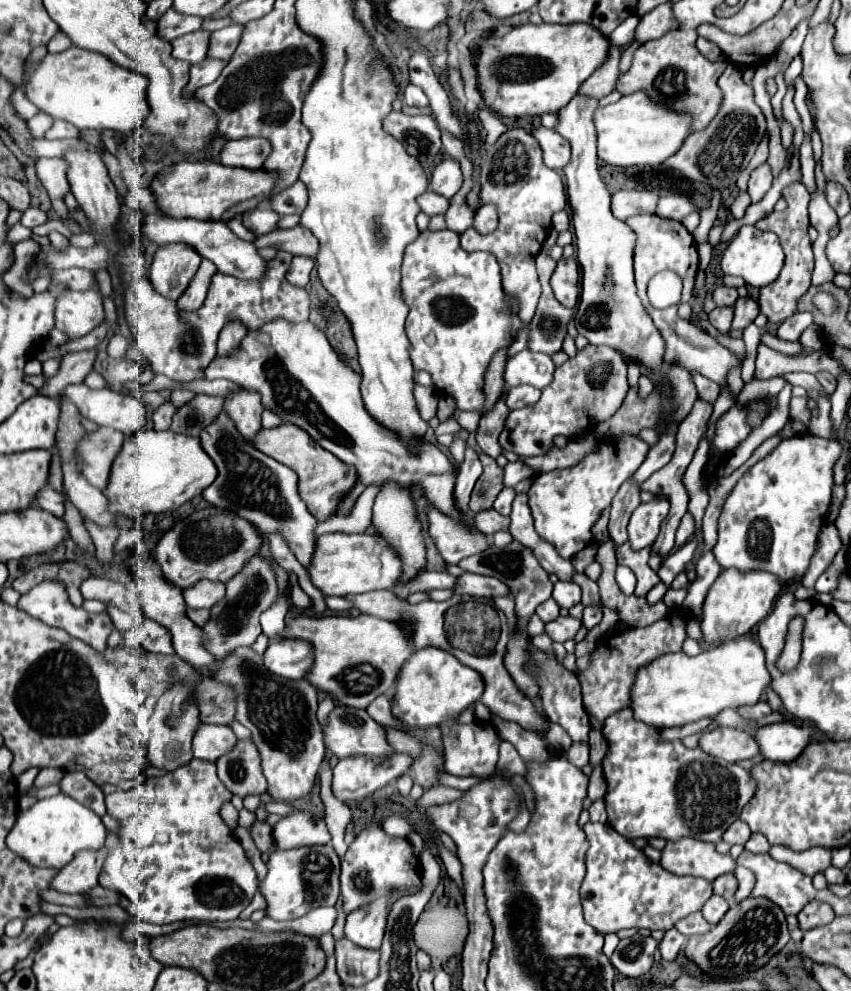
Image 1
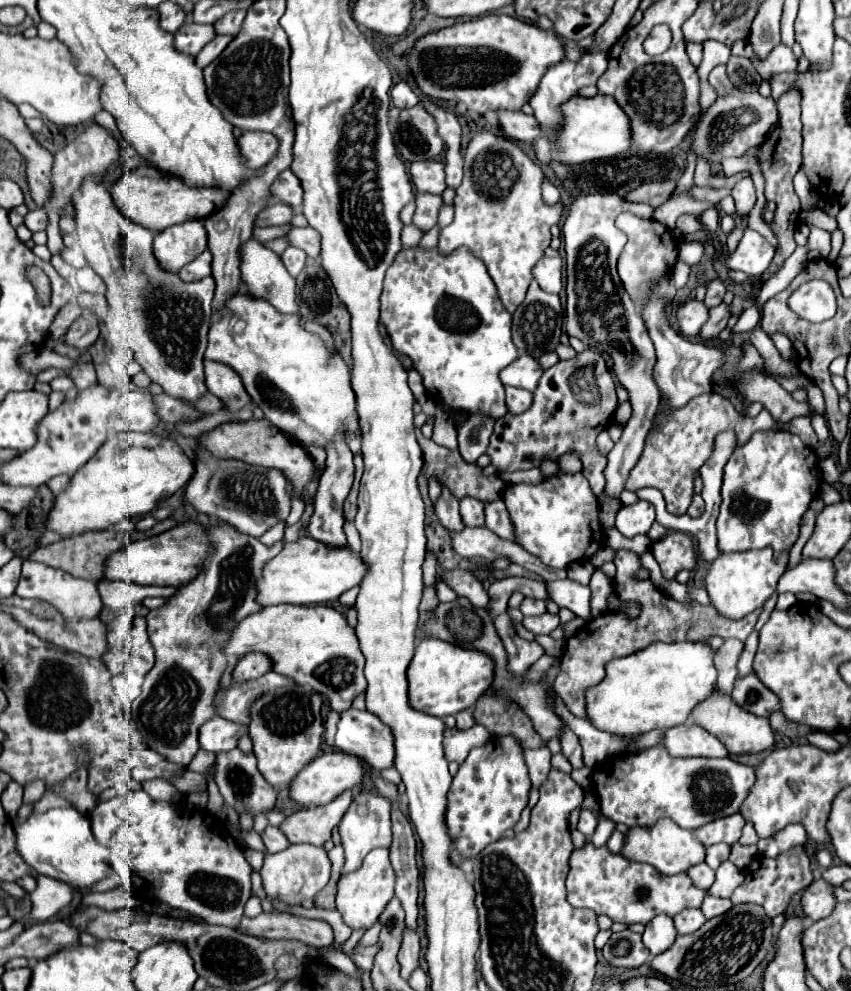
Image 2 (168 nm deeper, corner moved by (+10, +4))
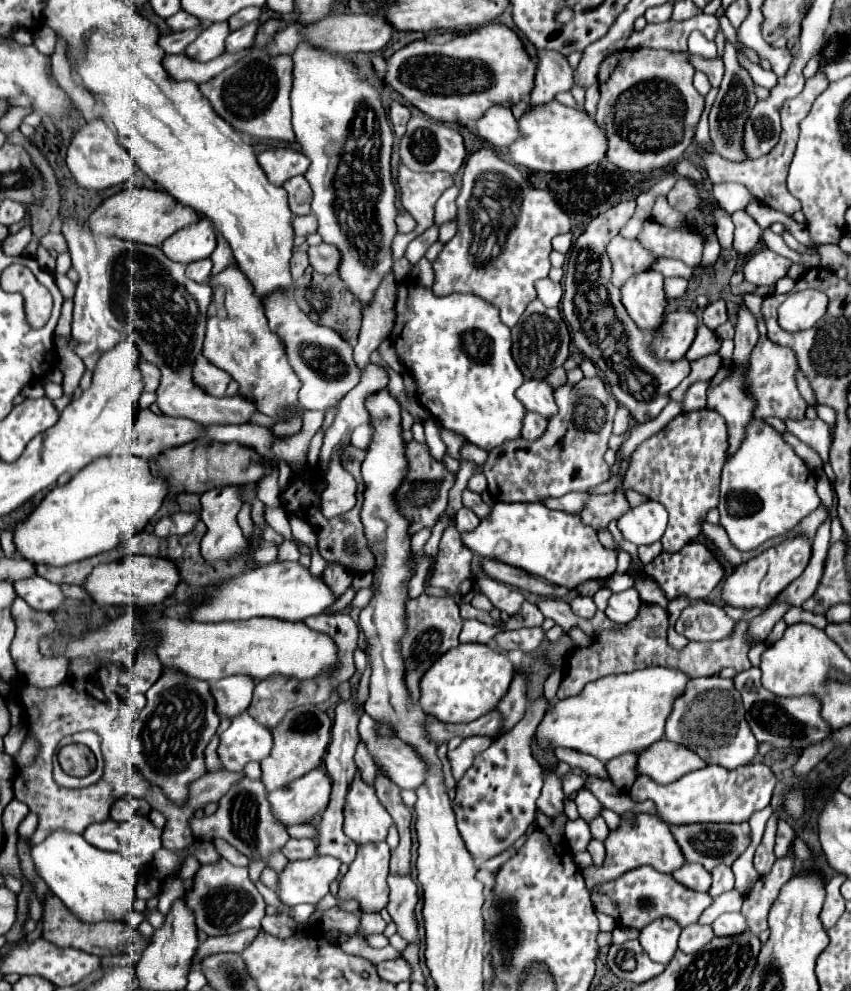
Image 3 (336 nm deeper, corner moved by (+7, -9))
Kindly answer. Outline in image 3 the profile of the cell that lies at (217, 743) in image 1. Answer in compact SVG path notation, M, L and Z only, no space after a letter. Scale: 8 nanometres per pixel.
M247 712L235 716L219 740L217 752L229 772L241 772L249 760L263 760L273 746L269 730L257 724Z

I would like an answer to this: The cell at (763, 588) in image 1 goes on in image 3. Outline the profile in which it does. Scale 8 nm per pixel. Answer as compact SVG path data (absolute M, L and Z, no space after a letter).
M799 536L795 540L787 540L779 546L773 546L769 550L761 552L759 556L739 564L737 568L733 568L731 574L727 574L727 578L723 580L723 586L721 586L721 600L733 608L765 610L805 570L809 558L811 558L811 540L807 540L803 536Z

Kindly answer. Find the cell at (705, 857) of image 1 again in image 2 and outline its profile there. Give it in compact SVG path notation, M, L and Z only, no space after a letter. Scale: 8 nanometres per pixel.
M662 817L650 827L628 829L628 833L624 835L624 847L622 847L620 855L626 859L632 859L632 861L650 863L664 875L676 875L676 873L684 873L692 865L702 863L706 857L706 849L704 849L704 845L700 845L700 841L696 841L692 831L678 827L668 817Z

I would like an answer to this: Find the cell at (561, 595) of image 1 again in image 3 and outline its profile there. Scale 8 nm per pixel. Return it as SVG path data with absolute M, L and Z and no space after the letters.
M581 594L575 596L575 598L569 602L569 606L571 606L573 614L577 614L577 616L581 616L581 618L593 618L595 612L597 612L597 606L595 606L593 598L581 596Z

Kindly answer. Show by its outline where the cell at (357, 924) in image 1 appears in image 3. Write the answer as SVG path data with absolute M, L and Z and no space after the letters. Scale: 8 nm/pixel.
M387 842L359 846L357 858L351 862L349 872L345 876L341 876L341 886L339 886L337 898L343 900L343 902L355 900L359 904L361 914L381 912L389 902L387 876L389 876L389 846L387 846Z

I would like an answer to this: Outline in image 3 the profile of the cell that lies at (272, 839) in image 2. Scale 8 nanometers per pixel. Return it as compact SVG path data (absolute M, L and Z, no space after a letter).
M289 838L281 852L287 856L287 860L303 860L303 858L311 858L311 856L315 856L315 842L311 842L309 838L303 838L303 840Z

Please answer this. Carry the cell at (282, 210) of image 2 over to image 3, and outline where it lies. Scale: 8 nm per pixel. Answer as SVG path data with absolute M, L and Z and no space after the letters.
M313 214L295 216L293 218L293 230L295 230L295 236L309 236L317 230L317 220L313 218Z

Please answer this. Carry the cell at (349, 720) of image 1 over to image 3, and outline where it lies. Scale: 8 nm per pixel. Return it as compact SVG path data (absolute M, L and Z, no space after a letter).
M363 714L359 720L359 740L365 744L367 752L383 774L399 788L415 790L425 780L427 766L419 754L395 736L381 736L375 730L375 720L367 714Z

